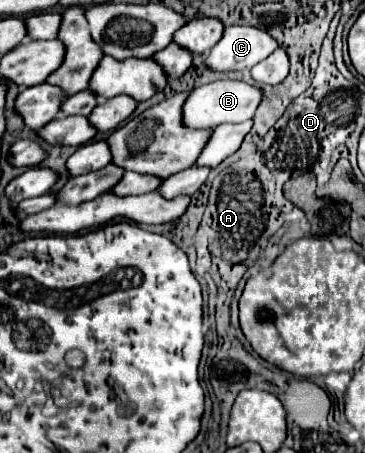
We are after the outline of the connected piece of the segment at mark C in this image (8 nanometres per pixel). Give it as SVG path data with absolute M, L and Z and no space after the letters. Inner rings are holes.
M227 26L221 40L211 48L205 66L211 72L233 72L253 68L277 50L275 38L253 26Z

